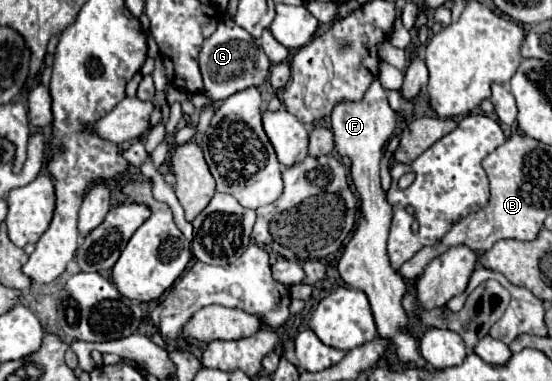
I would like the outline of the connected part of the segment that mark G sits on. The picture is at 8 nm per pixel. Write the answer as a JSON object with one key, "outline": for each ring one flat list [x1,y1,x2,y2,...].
{"outline":[[224,17,218,23,218,29,202,43,198,65,204,77,204,95,212,101,224,101,246,87,260,87,270,73,270,61,266,53,254,43,254,37,240,29,230,17]]}

